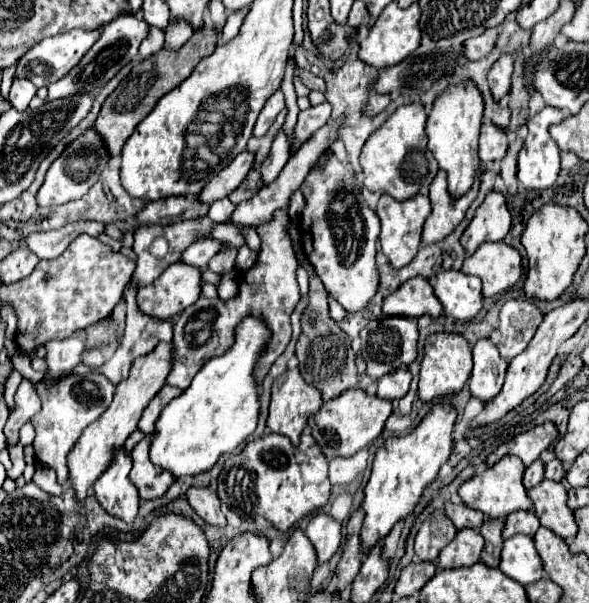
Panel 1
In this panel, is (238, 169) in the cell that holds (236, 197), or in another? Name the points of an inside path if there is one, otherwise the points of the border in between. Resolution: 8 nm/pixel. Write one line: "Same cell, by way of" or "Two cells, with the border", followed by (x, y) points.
Two cells, with the border (228, 198), (228, 195), (234, 189), (237, 189), (240, 183), (246, 179), (248, 173), (256, 167)

